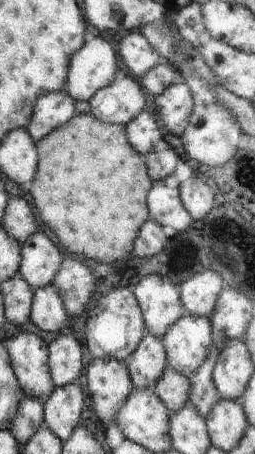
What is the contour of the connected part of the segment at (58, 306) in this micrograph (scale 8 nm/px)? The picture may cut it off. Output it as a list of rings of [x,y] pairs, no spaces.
[[[54,285],[33,290],[33,293],[30,321],[43,331],[61,333],[67,325],[68,313]]]

